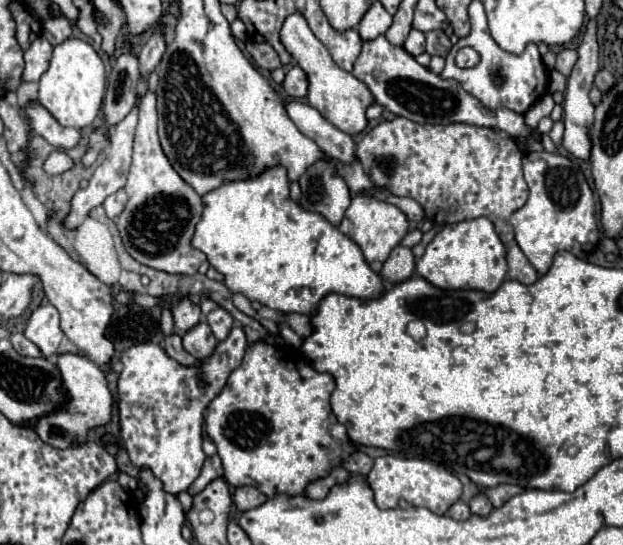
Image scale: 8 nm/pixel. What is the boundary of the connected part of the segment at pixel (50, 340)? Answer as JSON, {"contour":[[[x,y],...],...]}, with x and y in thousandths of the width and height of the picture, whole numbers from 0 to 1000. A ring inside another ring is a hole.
{"contour":[[[83,560],[61,563],[51,574],[39,615],[67,644],[71,655],[83,655],[87,648],[93,648],[93,633],[103,618],[100,604],[96,604],[93,571]]]}

